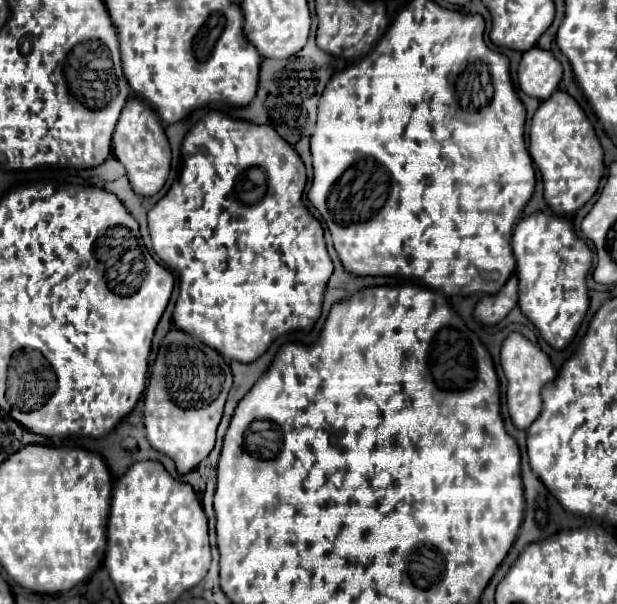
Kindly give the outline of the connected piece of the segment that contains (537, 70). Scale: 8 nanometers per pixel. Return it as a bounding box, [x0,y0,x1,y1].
[518,47,562,101]

